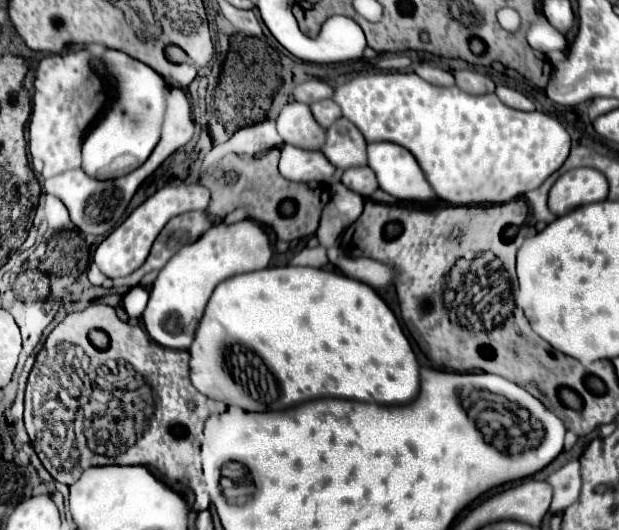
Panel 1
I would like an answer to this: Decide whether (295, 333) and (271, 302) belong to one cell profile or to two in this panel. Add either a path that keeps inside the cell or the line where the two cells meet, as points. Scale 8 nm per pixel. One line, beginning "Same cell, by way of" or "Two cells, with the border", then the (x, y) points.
Same cell, by way of (281, 318)

